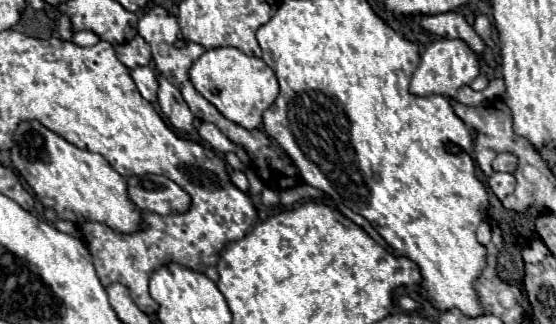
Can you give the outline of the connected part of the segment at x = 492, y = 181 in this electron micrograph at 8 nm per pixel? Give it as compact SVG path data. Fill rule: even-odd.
M494 173L490 179L488 179L488 185L490 189L494 191L494 195L502 201L506 195L510 195L516 187L516 179L512 173Z

